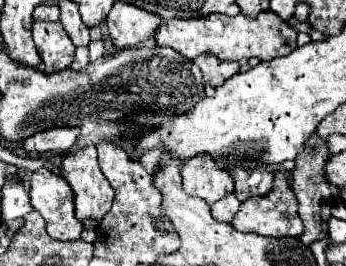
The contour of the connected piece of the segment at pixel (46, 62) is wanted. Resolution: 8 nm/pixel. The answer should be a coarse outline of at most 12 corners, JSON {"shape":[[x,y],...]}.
{"shape":[[33,22],[41,72],[69,68],[75,46],[61,22]]}

